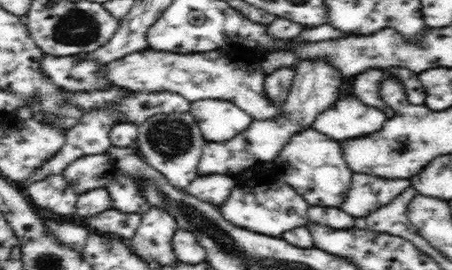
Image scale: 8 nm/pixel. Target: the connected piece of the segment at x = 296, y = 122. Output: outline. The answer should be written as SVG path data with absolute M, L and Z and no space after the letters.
M316 58L315 60L300 59L295 69L295 76L283 103L281 112L272 119L252 120L246 130L235 135L230 141L224 143L207 143L203 148L202 156L198 165L198 175L212 175L222 173L236 177L236 173L244 169L252 169L262 161L266 165L272 163L284 149L284 144L299 131L312 128L314 120L321 111L327 110L338 99L342 81L348 80L342 72L334 68L328 60Z

